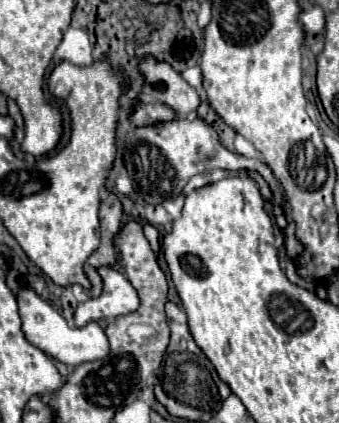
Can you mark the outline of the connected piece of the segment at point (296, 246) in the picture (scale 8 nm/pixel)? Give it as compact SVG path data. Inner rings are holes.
M289 223L284 231L286 237L286 250L288 256L295 261L297 256L303 251L303 247L300 246L300 242L295 238L295 224Z

